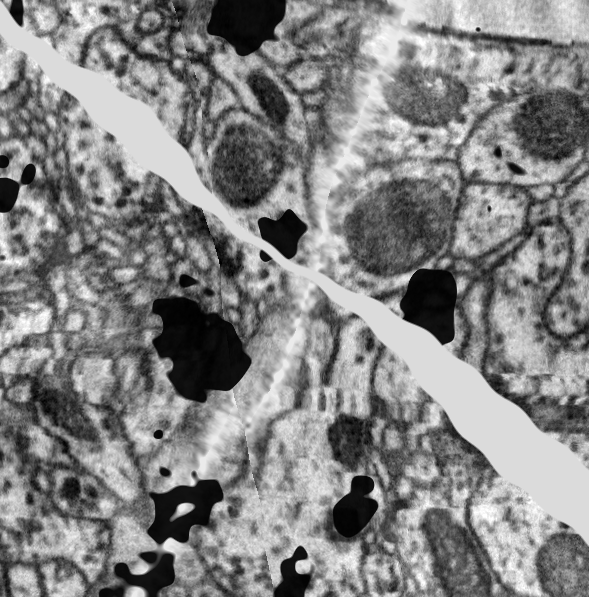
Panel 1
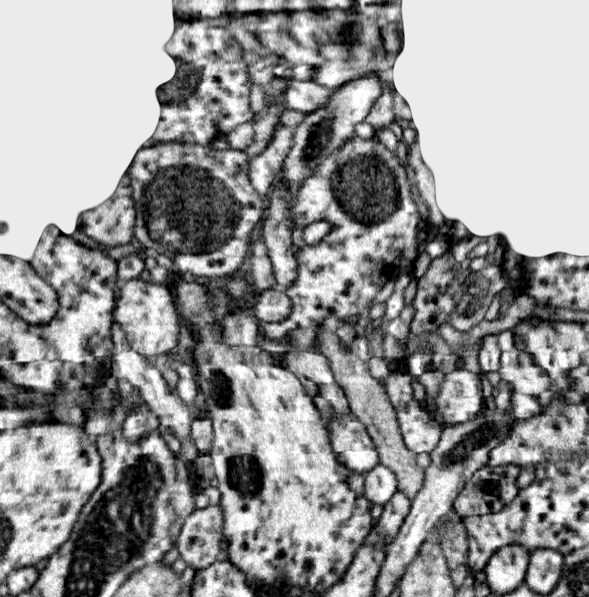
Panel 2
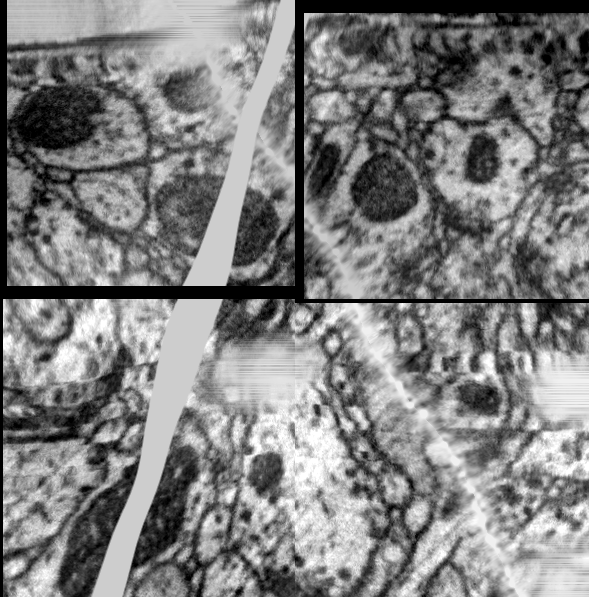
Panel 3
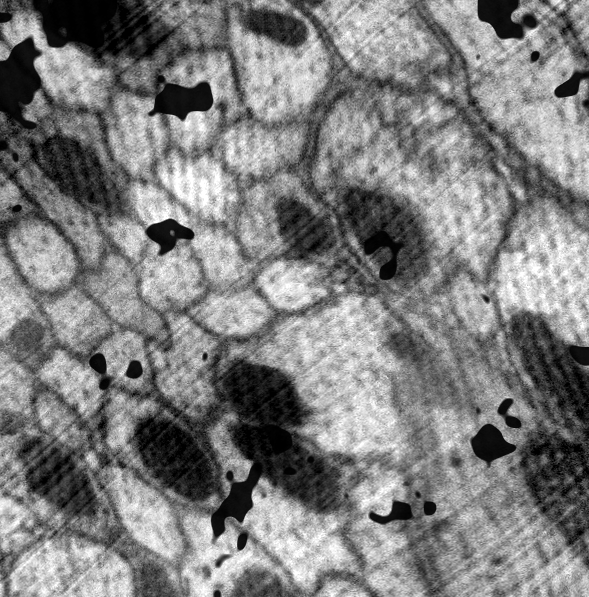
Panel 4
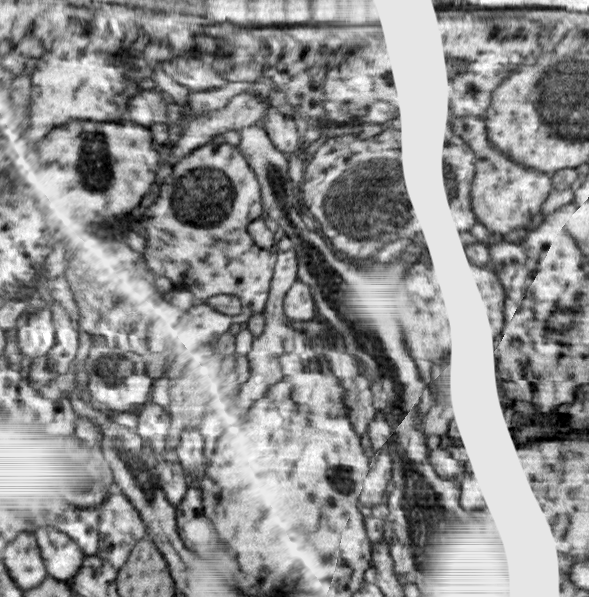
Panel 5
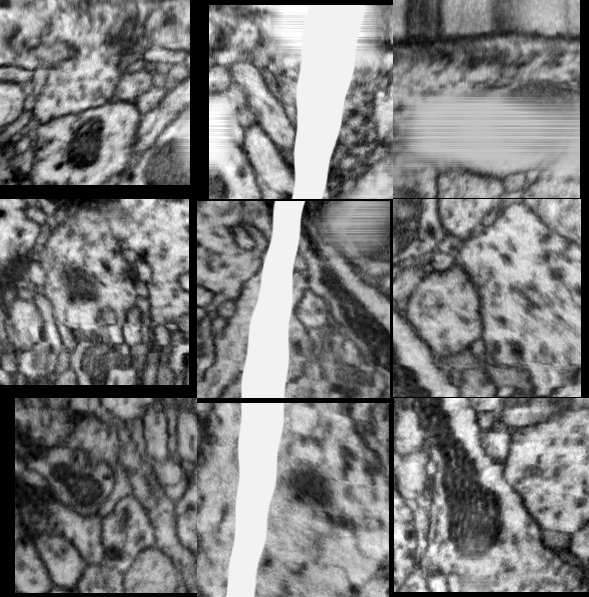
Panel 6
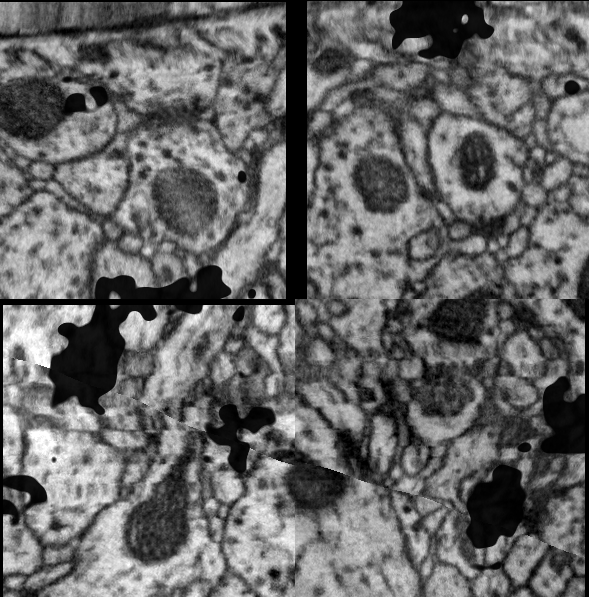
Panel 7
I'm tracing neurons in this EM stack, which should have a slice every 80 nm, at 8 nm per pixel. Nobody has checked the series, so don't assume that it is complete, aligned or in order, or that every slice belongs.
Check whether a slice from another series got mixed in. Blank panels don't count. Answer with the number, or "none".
4

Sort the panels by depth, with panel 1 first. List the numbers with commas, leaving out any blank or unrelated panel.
1, 2, 3, 5, 6, 7

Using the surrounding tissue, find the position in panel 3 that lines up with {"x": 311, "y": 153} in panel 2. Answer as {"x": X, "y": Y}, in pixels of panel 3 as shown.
{"x": 326, "y": 162}

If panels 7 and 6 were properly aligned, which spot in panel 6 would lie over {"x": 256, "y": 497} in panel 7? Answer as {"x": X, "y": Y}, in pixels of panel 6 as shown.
{"x": 382, "y": 511}

